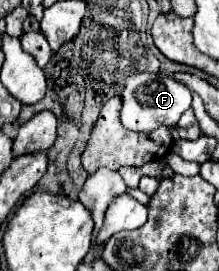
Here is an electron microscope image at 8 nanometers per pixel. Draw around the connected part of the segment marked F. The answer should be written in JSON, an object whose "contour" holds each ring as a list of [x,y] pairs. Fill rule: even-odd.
{"contour":[[[138,72],[128,76],[122,92],[122,108],[120,108],[120,122],[126,130],[132,132],[150,132],[160,126],[176,126],[180,116],[190,108],[192,96],[190,90],[180,84],[174,78],[162,78],[158,74],[148,74],[148,72]],[[138,90],[144,90],[144,96],[138,98]]]}

